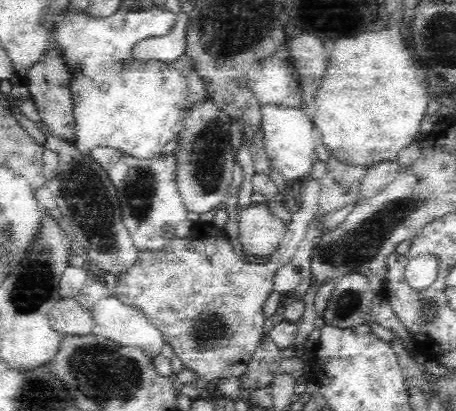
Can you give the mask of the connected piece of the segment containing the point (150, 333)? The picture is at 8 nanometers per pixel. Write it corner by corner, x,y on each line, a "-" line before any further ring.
108,296
104,300
100,300
92,310
92,320
94,320
94,336
104,336
112,342
118,342
120,346
136,346
140,350
144,350
148,356
156,358
158,354
162,354
162,346
166,344
164,334
138,310
132,306
126,306
120,298
116,296

